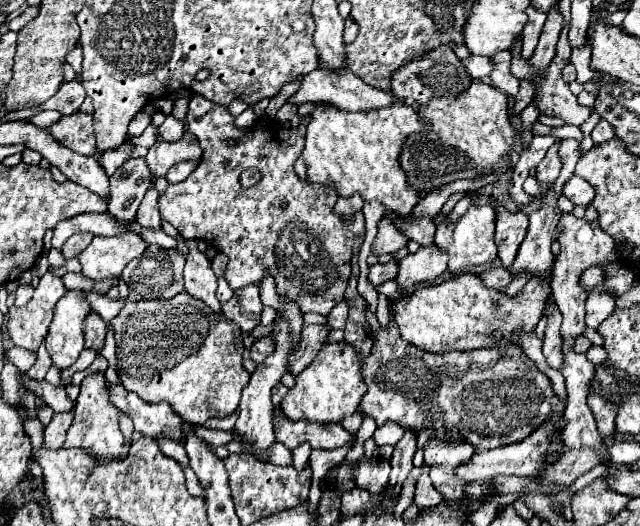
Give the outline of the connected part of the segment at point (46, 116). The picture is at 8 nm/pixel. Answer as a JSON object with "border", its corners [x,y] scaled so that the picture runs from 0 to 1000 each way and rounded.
{"border":[[[63,211],[59,219],[50,219],[44,230],[53,230],[50,238],[63,238],[63,241],[75,241],[81,234],[88,234],[97,219],[88,211]]]}

